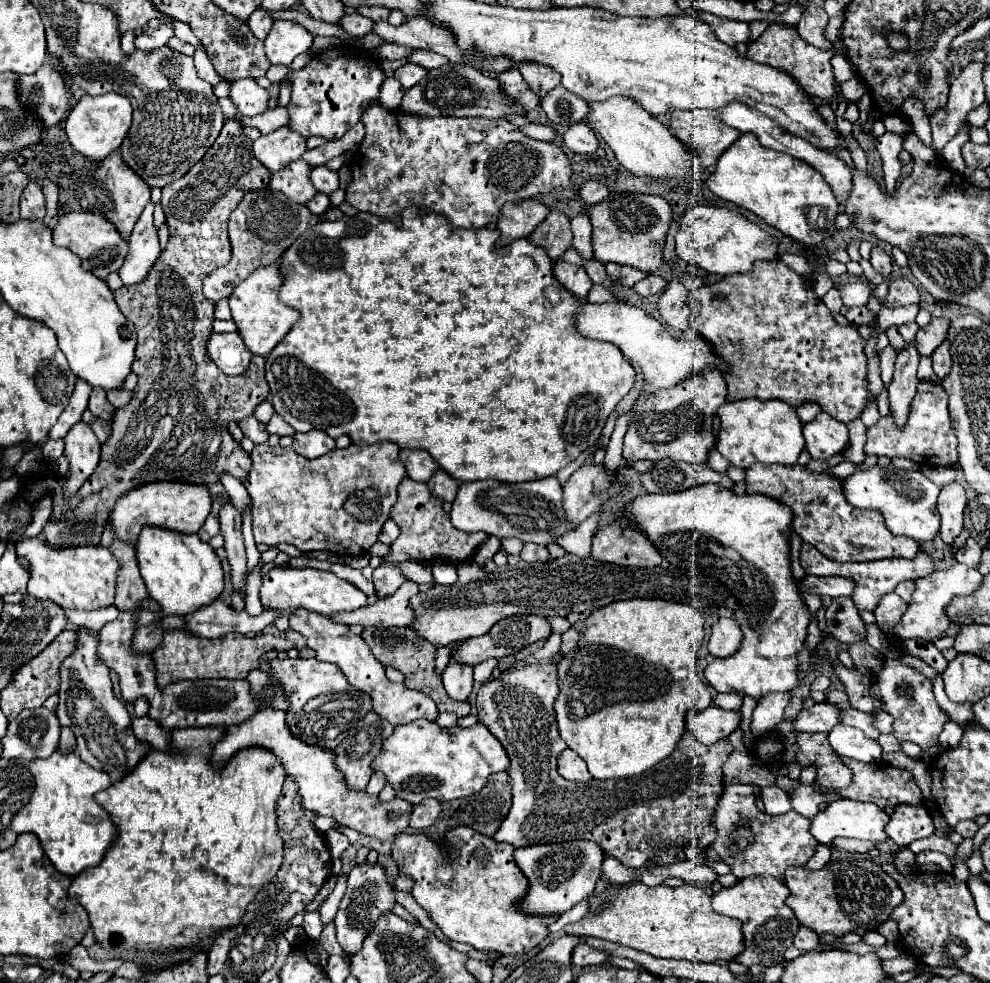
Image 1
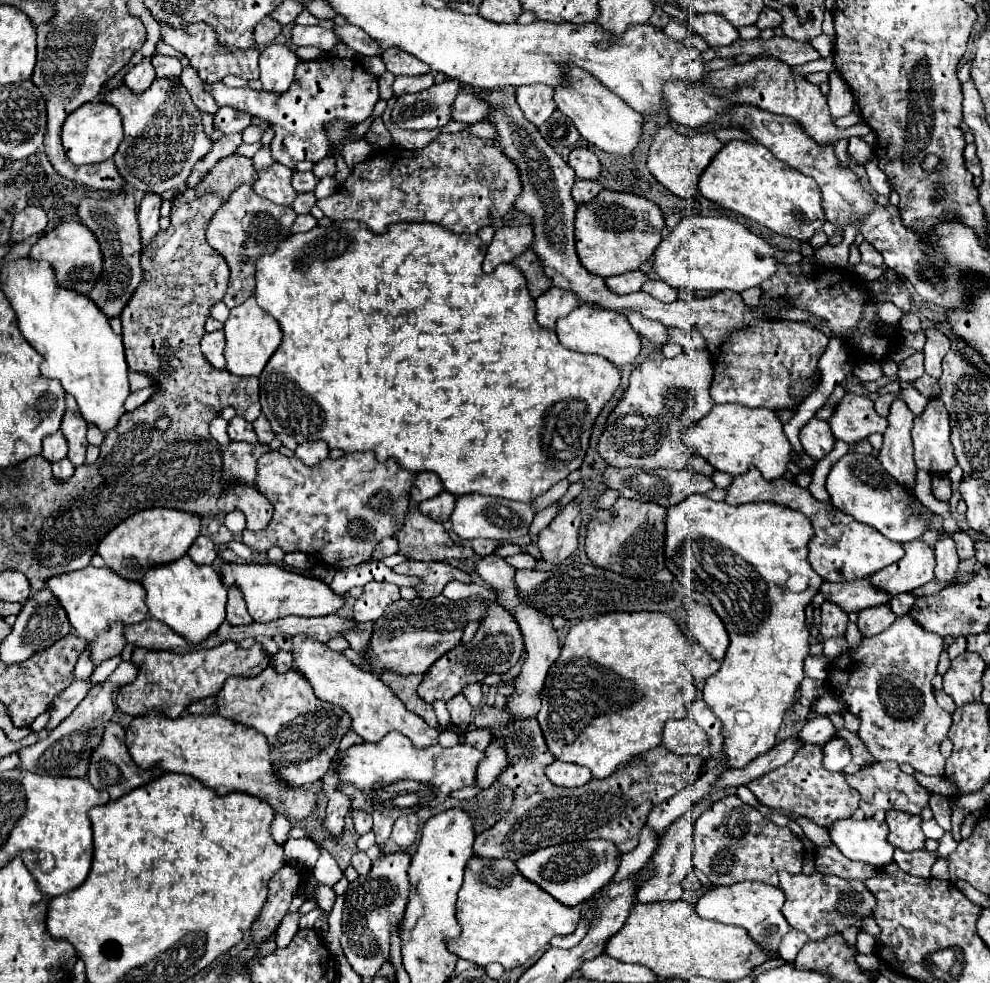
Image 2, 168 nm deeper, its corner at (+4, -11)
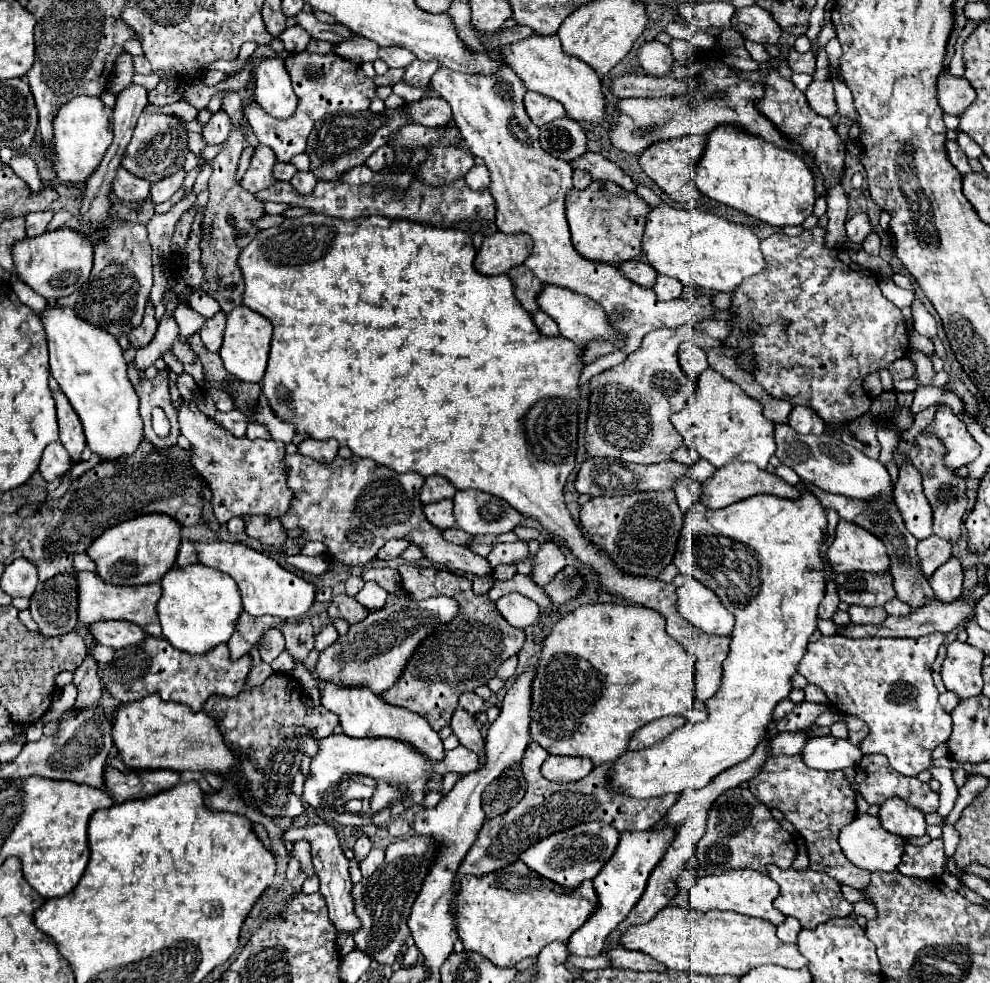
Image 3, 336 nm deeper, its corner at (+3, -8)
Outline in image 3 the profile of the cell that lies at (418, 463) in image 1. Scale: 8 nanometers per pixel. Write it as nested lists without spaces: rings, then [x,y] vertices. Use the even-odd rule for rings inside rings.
[[[430,476],[426,478],[420,490],[420,500],[424,504],[432,504],[444,498],[454,498],[454,494],[456,494],[456,488],[450,484],[450,480],[446,480],[444,476]]]

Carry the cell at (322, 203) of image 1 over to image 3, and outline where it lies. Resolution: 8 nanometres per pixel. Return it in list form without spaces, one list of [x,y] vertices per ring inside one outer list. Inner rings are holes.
[[[296,172],[296,176],[290,180],[290,184],[296,188],[298,194],[310,194],[316,186],[316,180],[310,172]]]

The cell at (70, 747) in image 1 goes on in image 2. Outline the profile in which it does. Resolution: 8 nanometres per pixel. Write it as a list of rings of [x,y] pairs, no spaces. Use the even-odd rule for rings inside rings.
[[[123,661],[107,681],[95,685],[87,697],[75,707],[75,711],[59,725],[55,727],[45,739],[37,741],[31,747],[25,747],[19,751],[21,755],[21,767],[39,775],[63,775],[63,777],[85,777],[89,757],[93,747],[101,741],[101,733],[105,725],[113,719],[115,705],[113,705],[113,693],[119,691],[125,683],[133,683],[137,677],[137,665],[133,661]]]

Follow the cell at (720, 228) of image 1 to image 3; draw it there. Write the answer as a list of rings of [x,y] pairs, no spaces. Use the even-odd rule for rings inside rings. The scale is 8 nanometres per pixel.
[[[660,202],[658,206],[650,206],[650,212],[646,216],[642,250],[644,250],[650,266],[658,274],[674,276],[674,278],[682,280],[683,286],[713,292],[732,292],[742,280],[746,280],[754,274],[760,274],[764,270],[764,256],[760,252],[760,240],[756,238],[756,234],[750,228],[746,228],[742,224],[732,224],[710,212],[672,208],[664,202]]]

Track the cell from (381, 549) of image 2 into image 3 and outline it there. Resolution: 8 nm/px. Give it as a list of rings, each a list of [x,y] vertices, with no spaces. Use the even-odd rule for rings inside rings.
[[[390,540],[390,542],[386,542],[386,544],[380,548],[378,558],[380,558],[380,560],[394,560],[394,558],[398,558],[408,546],[410,546],[408,540]]]

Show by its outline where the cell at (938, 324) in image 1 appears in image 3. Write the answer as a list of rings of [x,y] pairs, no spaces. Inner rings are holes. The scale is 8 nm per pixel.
[[[900,358],[888,366],[888,372],[892,374],[894,380],[906,380],[906,378],[914,376],[914,364],[908,358]]]

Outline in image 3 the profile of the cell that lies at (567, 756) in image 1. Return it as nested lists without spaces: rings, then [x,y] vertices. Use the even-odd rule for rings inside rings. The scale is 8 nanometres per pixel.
[[[548,756],[542,764],[542,776],[550,782],[576,782],[594,768],[590,758],[586,756]]]

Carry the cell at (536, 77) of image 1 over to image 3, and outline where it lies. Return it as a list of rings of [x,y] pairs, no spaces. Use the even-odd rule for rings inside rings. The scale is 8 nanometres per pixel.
[[[526,92],[524,106],[526,106],[526,112],[528,112],[530,120],[538,128],[552,122],[552,120],[556,120],[556,118],[566,116],[566,110],[562,108],[562,104],[558,104],[558,100],[546,98],[546,96],[536,94],[536,92]]]

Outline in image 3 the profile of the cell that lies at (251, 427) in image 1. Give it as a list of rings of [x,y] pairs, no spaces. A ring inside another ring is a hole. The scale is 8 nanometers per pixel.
[[[232,410],[232,412],[216,412],[214,420],[216,420],[222,428],[226,428],[230,434],[234,434],[236,438],[244,436],[246,426],[248,426],[248,418],[246,418],[246,414],[240,412],[240,410]]]

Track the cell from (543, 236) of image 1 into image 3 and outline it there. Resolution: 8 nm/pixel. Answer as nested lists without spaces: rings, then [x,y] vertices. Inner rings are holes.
[[[516,266],[508,272],[510,280],[514,282],[514,294],[520,302],[520,306],[528,312],[528,314],[534,314],[538,310],[538,304],[536,304],[536,296],[542,288],[542,282],[524,266]]]

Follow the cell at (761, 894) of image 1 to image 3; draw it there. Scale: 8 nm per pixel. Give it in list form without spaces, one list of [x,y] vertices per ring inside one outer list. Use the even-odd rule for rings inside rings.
[[[738,868],[738,870],[714,874],[714,876],[698,878],[696,884],[690,888],[690,904],[698,912],[708,912],[714,908],[732,910],[732,912],[738,912],[744,916],[770,920],[772,924],[778,926],[780,922],[784,922],[782,912],[778,912],[774,908],[774,900],[778,898],[778,892],[780,892],[780,888],[774,880],[770,880],[770,876],[750,870],[750,868]]]

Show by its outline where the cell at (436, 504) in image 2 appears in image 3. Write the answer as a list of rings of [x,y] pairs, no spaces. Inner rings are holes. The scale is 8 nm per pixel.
[[[442,500],[434,504],[424,506],[426,518],[440,530],[448,530],[454,526],[454,514],[452,514],[452,500]]]

